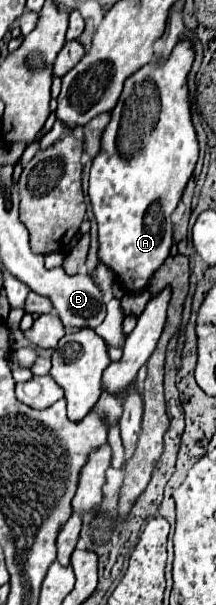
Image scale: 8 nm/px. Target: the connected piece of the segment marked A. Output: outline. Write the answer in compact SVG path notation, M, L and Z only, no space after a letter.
M189 41L175 45L165 63L147 63L125 81L125 89L111 121L105 129L99 155L93 159L89 177L89 199L99 223L99 259L115 273L121 287L129 293L147 289L155 271L169 257L173 245L171 213L181 201L183 189L197 163L197 137L191 123L191 105L187 91L187 73L193 65L193 47Z

